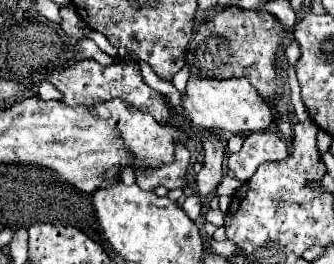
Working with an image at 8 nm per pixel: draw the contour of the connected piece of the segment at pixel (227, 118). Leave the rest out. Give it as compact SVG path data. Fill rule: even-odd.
M190 77L186 85L186 95L182 97L184 115L192 121L192 125L208 129L208 131L224 131L224 133L244 133L250 135L254 131L264 131L272 119L274 109L254 91L250 81L240 79L210 79L210 77Z

